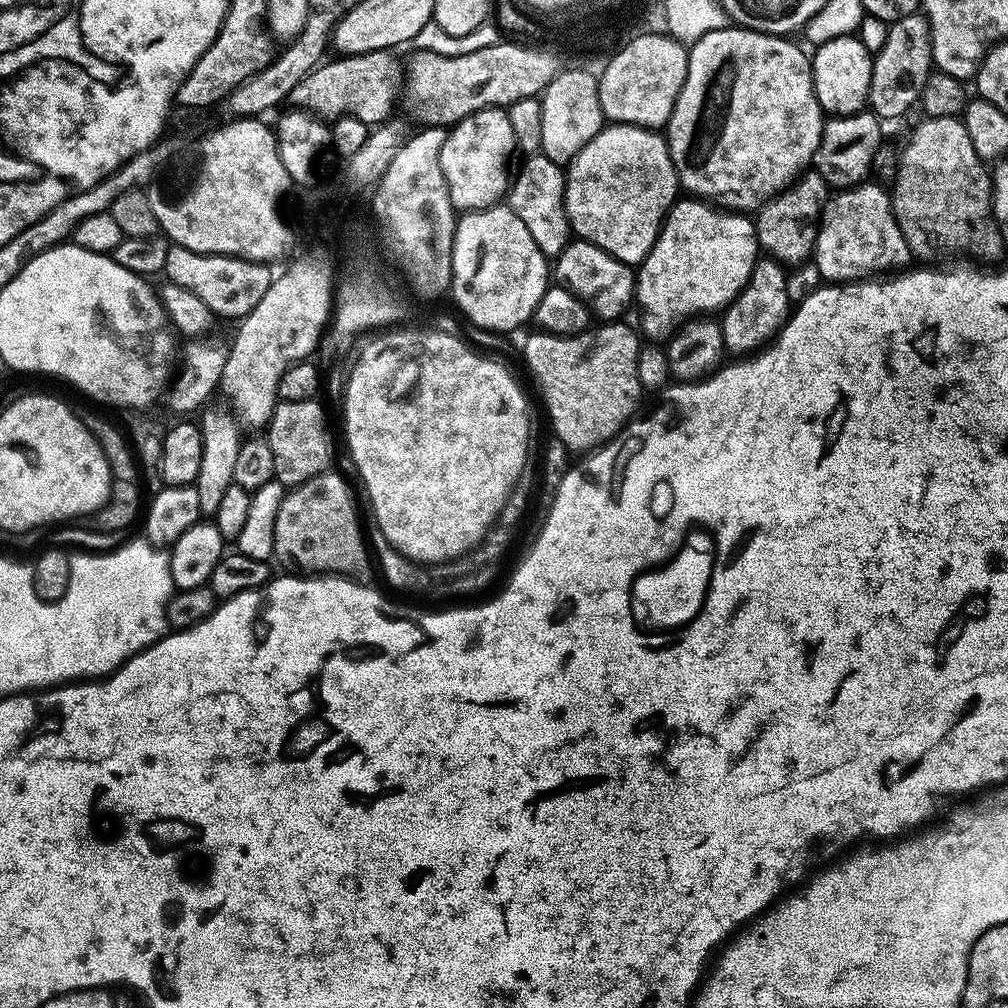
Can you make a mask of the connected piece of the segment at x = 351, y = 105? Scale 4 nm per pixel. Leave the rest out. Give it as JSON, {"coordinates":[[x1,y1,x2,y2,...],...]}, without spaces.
{"coordinates":[[387,51,367,52,357,56,341,55,340,60,321,63,290,90,287,103,293,109,303,110,325,122,335,122,341,116,353,116,370,126,385,123,392,110,394,84,392,60]]}

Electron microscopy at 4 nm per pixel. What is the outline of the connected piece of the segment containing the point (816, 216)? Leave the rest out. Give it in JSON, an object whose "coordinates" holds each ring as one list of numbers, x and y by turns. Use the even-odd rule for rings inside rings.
{"coordinates":[[808,170,791,184,784,192,780,192,772,200,765,204,755,213,754,223,756,225,756,237,761,249,771,259,779,261,785,266,797,266,805,263,813,255,816,247,816,235,820,229,820,217,830,199,828,183,814,170]]}

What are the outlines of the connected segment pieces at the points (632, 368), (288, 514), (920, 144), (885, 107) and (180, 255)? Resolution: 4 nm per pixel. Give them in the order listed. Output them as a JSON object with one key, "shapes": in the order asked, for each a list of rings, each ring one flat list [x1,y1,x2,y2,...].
{"shapes":[[[600,322,589,327,587,332,579,332,577,336,552,336,548,332,537,331,536,336,530,337,524,344,524,360,540,387,548,420,556,431,553,432,555,439,561,440,568,447,569,453,588,454,603,448,608,441,623,432,625,424,637,415,636,407,642,395,638,382,638,358,642,340,633,325,632,329,624,323]],[[329,470,326,472,319,472,314,478,310,478,306,482,289,487,285,491,282,498,282,506,278,506,278,519,274,522,274,550,272,551,275,563,281,564,281,569,291,570,296,574,327,574,330,576,345,576,347,580,353,580,355,584,362,584,365,586,371,585,372,572,374,576,374,556,370,551,370,545,366,539,365,529,360,529,360,516,356,513,356,500,352,497,352,488,343,480,342,477,336,473,336,470]],[[933,116,921,119,921,124,912,132,912,141,900,152,900,165,896,171,895,180,890,184,890,195,892,197,892,213,910,246,913,257,920,262,932,262,940,256,940,248,948,256,969,256,972,260,996,260,1003,254,1006,248,1006,241,998,230,998,222,992,213,992,178,989,169,984,161,980,160,974,152,974,147,970,142,966,126,963,119,951,116,950,118,934,118]],[[919,11,910,13,906,18,898,18,888,25,886,43,872,58,870,74,870,111,881,121,896,120,913,107,917,107,922,90,934,71,932,62,932,39,928,17]],[[172,244,166,254,166,266,163,275,167,283,182,286,190,290,210,306,213,317,225,316,228,320,239,322,262,302,262,294,270,290,274,279,268,264,259,264,256,260,244,260,240,256,207,256,194,250,186,250,181,244]]]}

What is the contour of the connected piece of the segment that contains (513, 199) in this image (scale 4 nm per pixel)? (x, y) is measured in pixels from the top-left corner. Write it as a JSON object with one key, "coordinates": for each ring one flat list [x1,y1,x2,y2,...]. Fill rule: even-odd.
{"coordinates":[[532,154,520,169,515,169,514,179,511,181,506,197,507,207,522,218,526,230,538,242,538,250,549,258,559,256,561,250,570,242,573,235,572,228,568,225,568,215,564,205,564,177,565,169,561,165,550,162,542,154]]}

